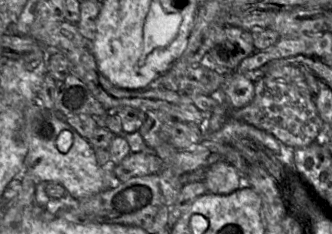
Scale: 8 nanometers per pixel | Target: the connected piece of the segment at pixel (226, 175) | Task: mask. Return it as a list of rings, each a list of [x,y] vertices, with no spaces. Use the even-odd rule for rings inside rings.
[[[220,160],[206,169],[204,181],[208,193],[227,195],[239,188],[249,187],[246,176],[241,176],[234,166]]]

